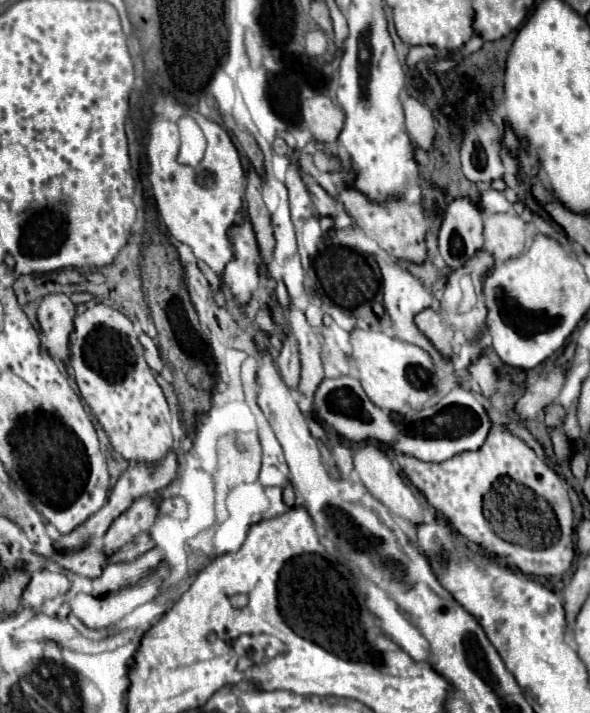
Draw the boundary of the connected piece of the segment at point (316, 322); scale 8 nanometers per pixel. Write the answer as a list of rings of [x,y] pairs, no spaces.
[[[310,304],[310,306],[306,308],[306,318],[308,318],[308,322],[310,322],[310,326],[312,326],[314,330],[318,330],[318,326],[322,326],[322,310],[320,310],[318,306]]]

